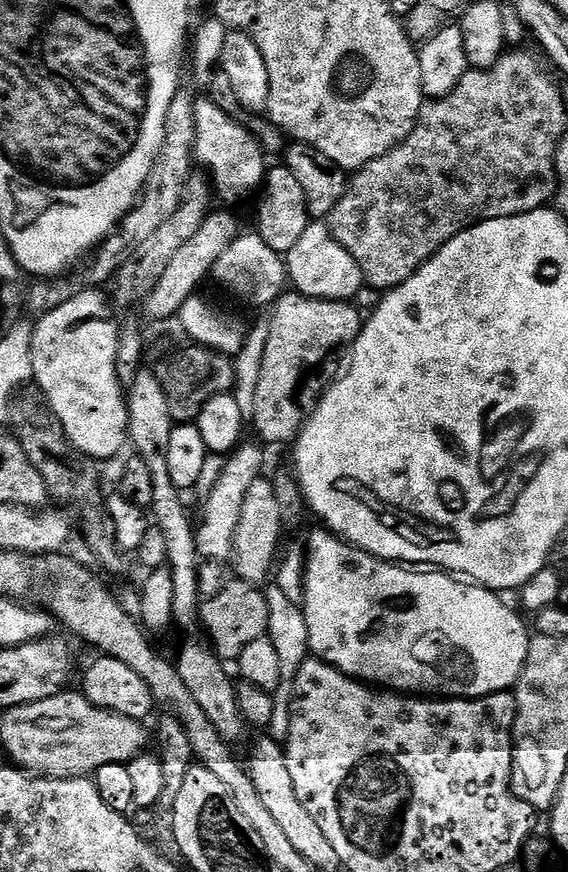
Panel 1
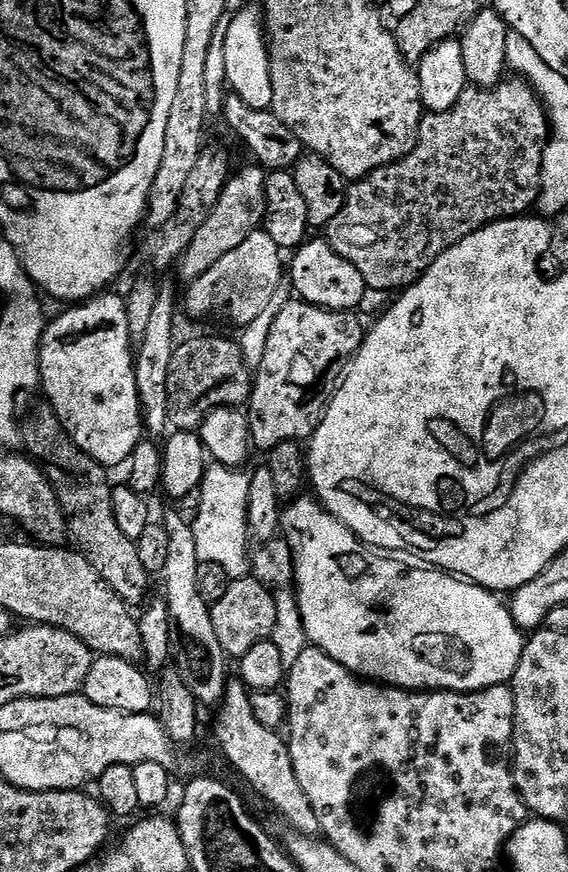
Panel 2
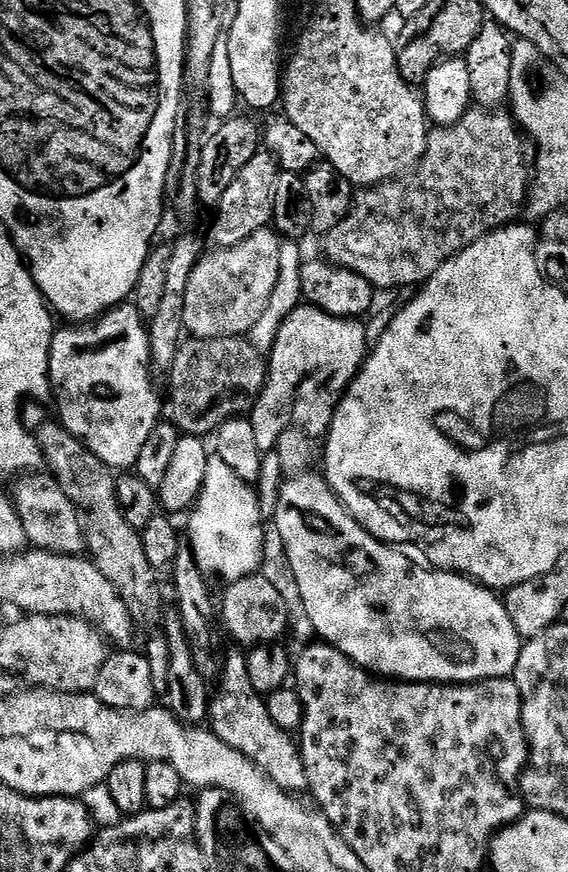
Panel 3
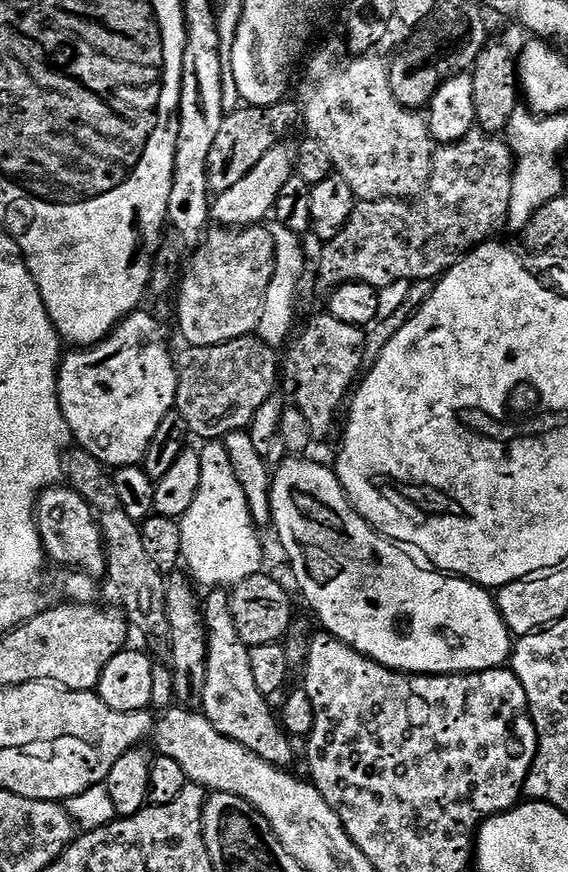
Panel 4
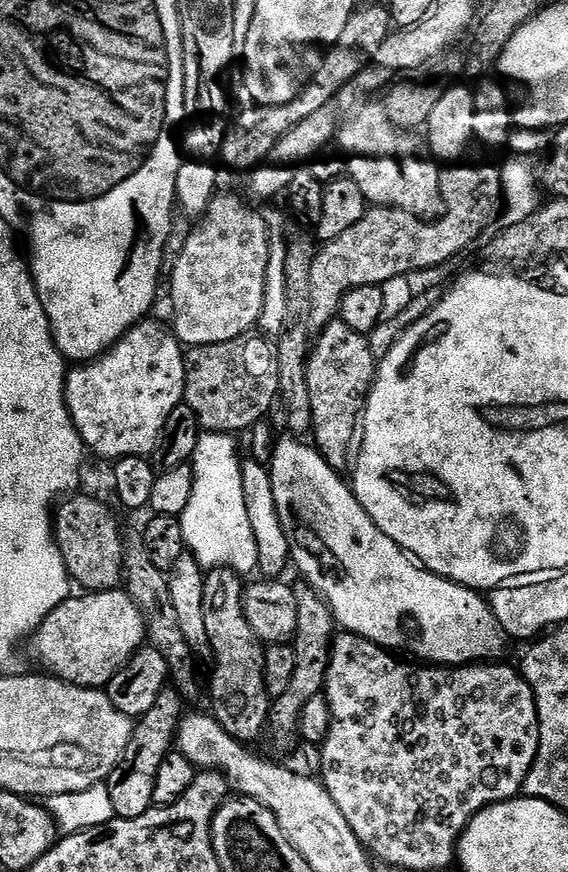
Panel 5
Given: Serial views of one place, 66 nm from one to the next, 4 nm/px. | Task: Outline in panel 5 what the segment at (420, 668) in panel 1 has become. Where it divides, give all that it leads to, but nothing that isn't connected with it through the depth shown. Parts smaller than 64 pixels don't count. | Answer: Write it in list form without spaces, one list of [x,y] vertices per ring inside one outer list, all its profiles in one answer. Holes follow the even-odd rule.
[[[291,434],[285,435],[285,437],[285,440],[277,439],[275,441],[274,447],[271,449],[270,459],[274,502],[278,506],[278,518],[282,522],[282,530],[286,530],[291,563],[304,581],[330,606],[332,617],[336,619],[337,625],[345,632],[353,632],[355,636],[361,636],[377,644],[379,648],[391,650],[396,654],[407,654],[417,661],[427,662],[432,666],[474,664],[477,662],[488,662],[493,658],[499,657],[496,655],[503,650],[506,637],[504,631],[500,629],[499,622],[494,618],[491,603],[485,597],[483,600],[480,597],[483,595],[479,591],[467,588],[461,584],[455,584],[453,580],[444,580],[438,574],[430,571],[429,568],[417,563],[403,548],[399,548],[389,536],[382,534],[382,530],[378,530],[378,526],[370,518],[370,514],[366,514],[366,510],[358,502],[356,493],[352,491],[349,481],[347,479],[340,480],[341,473],[328,464],[328,460],[323,456],[319,448]]]

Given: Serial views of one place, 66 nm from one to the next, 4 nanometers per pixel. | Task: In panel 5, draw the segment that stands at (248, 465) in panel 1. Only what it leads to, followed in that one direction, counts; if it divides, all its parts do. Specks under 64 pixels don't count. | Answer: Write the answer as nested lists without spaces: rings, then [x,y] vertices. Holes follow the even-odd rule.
[[[205,431],[194,450],[190,467],[194,474],[194,490],[190,490],[190,502],[180,515],[182,538],[187,551],[206,570],[229,568],[241,574],[255,573],[258,569],[258,542],[254,542],[254,530],[250,526],[250,514],[246,514],[246,494],[242,494],[242,455],[236,449],[235,435],[227,432]]]

